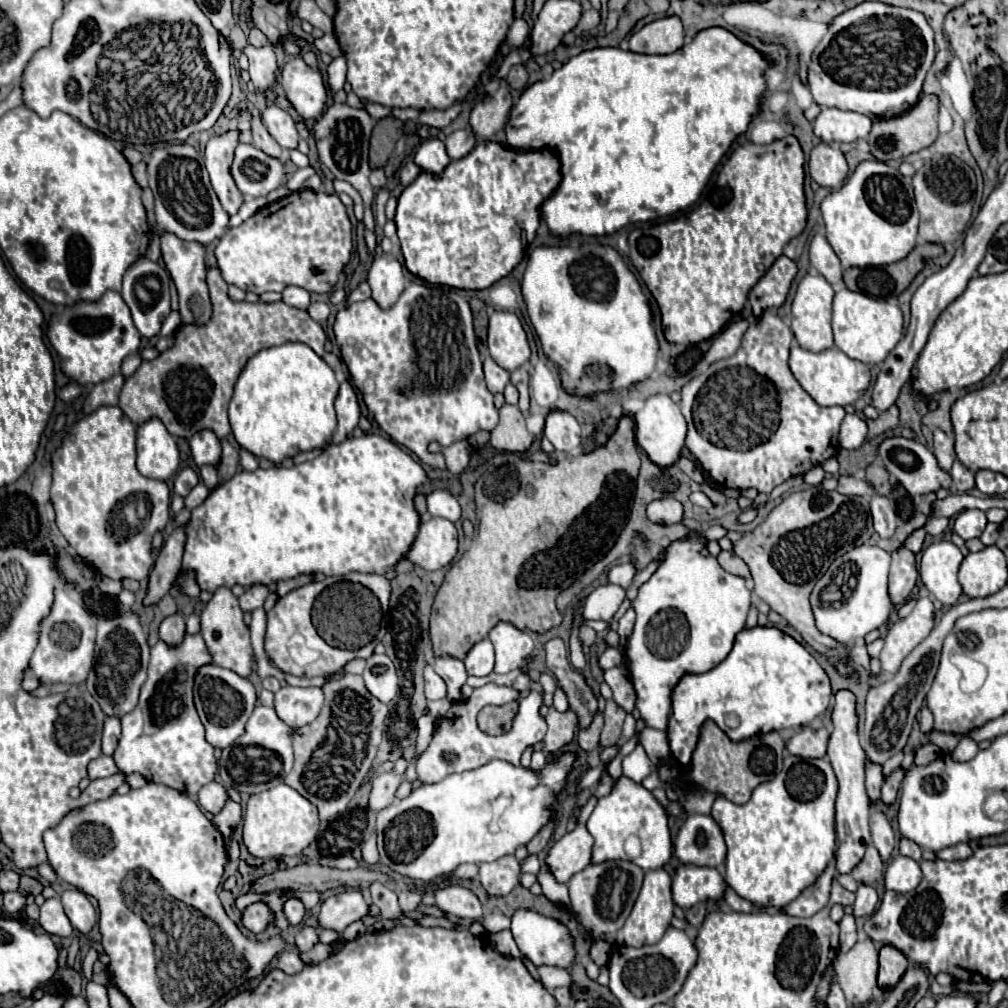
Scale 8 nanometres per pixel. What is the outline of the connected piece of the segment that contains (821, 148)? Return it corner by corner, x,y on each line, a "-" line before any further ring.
820,143
810,153
808,171
810,171
810,177
820,187
840,189
848,175
848,165
846,165
844,153
838,147

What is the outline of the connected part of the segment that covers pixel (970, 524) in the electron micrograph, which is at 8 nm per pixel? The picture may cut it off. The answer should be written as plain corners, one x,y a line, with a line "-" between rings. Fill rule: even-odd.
966,509
964,513
958,515
958,519
954,523
954,531
962,539
976,539
976,537
980,537
984,527
986,527
986,515
980,509

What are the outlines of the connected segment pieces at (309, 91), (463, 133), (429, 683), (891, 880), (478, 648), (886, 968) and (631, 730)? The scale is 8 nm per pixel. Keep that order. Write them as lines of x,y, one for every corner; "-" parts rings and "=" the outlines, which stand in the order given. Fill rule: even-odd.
298,55
282,67
282,89
302,119
318,119
328,101
328,89
318,69
312,69
=
458,129
450,133
444,143
450,159
462,159
476,147
476,135
472,129
=
432,667
424,669
424,681
426,681
426,699
428,701
436,701
436,699
444,699
446,697
446,685
434,673
=
894,855
888,861
886,867
886,889
892,891
912,891
918,887
918,883
922,881
922,871
920,865
904,855
=
482,639
470,649
470,653
464,659
464,665
468,675
474,675
474,677
490,675
494,669
494,649
490,639
=
884,945
880,949
880,959
878,961
880,961
878,987
884,989
884,991
890,991
900,983
902,975
908,969
908,961
902,955
902,951
898,951
896,947
890,947
890,945
=
631,713
627,714
623,724
620,739
617,741
616,744
619,747
622,747
625,742
627,742
631,737
634,736
635,731
636,731
636,721

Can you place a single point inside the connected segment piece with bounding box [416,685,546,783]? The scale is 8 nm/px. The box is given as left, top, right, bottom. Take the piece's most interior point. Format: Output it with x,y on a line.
458,745

